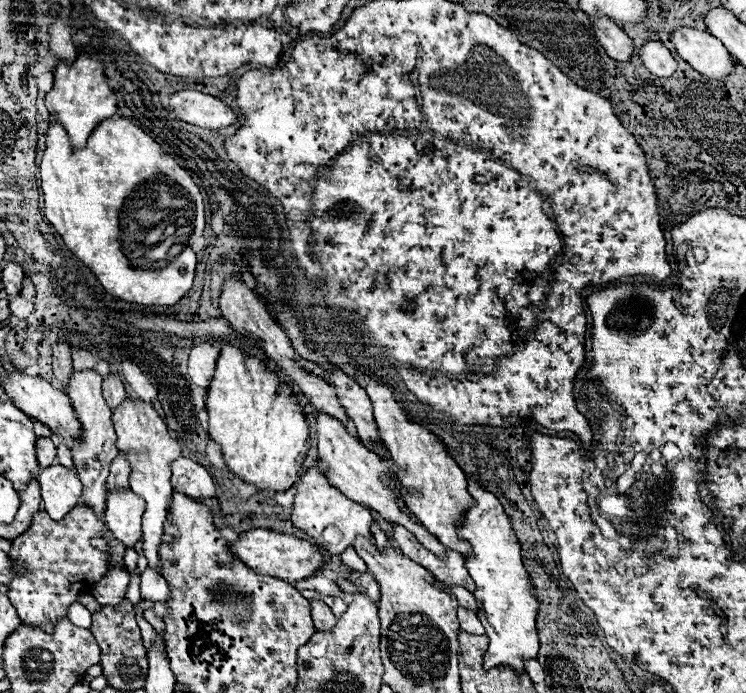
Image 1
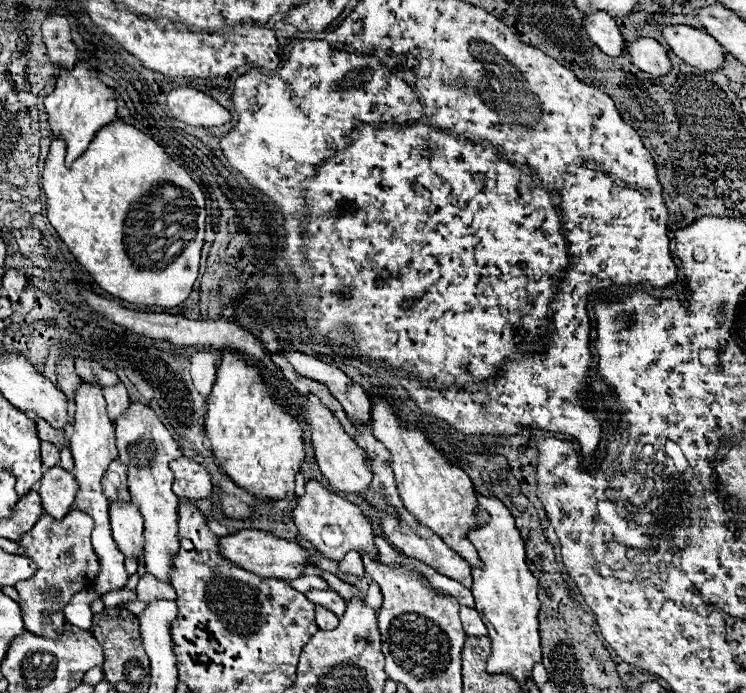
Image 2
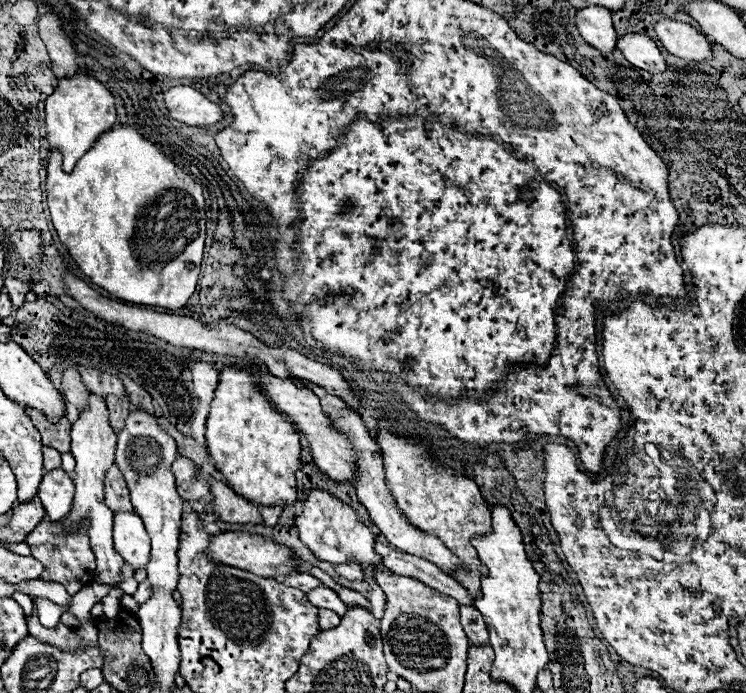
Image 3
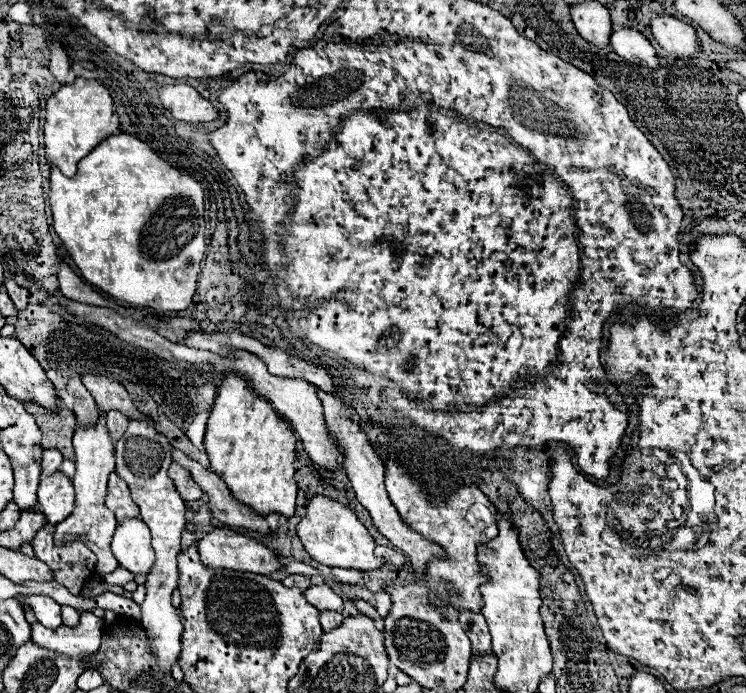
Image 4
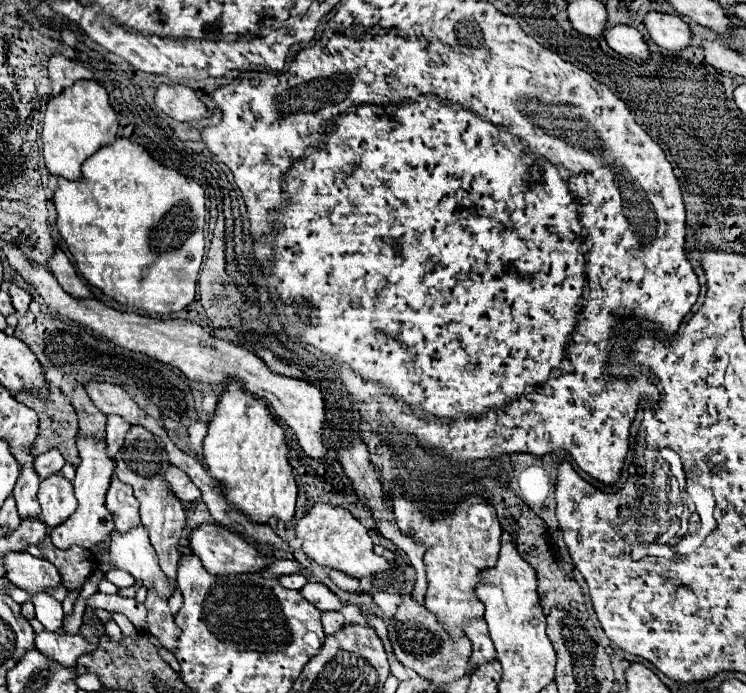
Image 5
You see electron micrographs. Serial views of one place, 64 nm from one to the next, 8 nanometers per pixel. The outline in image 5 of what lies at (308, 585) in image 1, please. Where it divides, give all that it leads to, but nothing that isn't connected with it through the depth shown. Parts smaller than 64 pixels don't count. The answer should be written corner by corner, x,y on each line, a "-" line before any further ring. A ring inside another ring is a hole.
284,574
284,576
278,576
278,582
280,582
280,586
284,586
288,590
300,590
300,586
304,586
304,582
308,582
308,580
302,574

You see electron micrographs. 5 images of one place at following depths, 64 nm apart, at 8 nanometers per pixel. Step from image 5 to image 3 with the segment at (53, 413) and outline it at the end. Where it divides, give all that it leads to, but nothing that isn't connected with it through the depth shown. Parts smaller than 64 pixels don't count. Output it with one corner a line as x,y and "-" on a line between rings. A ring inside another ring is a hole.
26,408
26,412
32,418
34,426
40,430
44,446
52,446
60,452
70,452
70,420
68,420
68,416
62,416
58,424
52,424
52,422
48,422
46,414
36,408

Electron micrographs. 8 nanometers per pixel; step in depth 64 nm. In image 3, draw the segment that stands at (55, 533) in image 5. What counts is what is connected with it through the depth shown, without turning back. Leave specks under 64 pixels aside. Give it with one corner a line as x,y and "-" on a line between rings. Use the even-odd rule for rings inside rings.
90,396
90,406
86,412
80,414
80,418
72,426
72,456
76,458
76,470
74,470
74,484
76,484
76,494
74,494
74,504
70,514
64,518
64,528
76,526
80,520
90,522
90,546
92,552
96,554
96,574
99,584
110,584
118,586
116,574
120,574
124,562
120,562
120,556
116,550
112,550
112,526
114,526
114,512
108,510
104,504
104,476
114,464
114,452
116,452
116,434
108,426
108,410
102,398

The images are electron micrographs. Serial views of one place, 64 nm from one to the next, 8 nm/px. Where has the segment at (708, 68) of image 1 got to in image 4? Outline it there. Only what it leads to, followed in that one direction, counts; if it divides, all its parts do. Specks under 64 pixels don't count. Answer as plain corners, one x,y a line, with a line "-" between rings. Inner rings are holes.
654,16
650,18
650,30
656,42
672,52
672,54
686,54
686,56
696,56
700,42
696,38
696,30
682,20
674,16

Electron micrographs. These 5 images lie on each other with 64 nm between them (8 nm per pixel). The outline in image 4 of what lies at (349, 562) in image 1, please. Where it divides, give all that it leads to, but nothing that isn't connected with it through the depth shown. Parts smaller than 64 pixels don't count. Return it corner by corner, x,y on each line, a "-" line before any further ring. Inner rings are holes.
340,568
332,570
332,574
334,574
334,578
336,578
340,584
350,584
350,586
358,584
360,578
362,578
360,572
354,572
354,570
340,570

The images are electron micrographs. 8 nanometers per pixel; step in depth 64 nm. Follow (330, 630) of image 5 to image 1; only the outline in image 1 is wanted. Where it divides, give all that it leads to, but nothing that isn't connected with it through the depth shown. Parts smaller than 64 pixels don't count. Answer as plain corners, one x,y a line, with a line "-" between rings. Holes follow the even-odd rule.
312,600
312,602
310,602
310,608
312,608
312,620
314,620
316,630
328,632
328,630
332,630
332,628
336,626
338,618
332,614
332,610
330,610
324,602

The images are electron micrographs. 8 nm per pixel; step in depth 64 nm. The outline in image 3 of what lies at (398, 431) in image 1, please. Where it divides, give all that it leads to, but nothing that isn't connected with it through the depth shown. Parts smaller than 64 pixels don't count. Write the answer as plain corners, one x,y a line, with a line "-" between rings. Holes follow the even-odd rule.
378,430
378,444
384,454
386,466
386,484
396,504
404,512
404,516
422,532
434,534
444,542
444,546
460,558
462,568
454,570
450,576
458,580
470,594
472,602
480,596
480,578
484,574
484,566
478,560
474,546
470,544
474,536
484,536
492,530
492,526
482,526
472,520
472,512
482,506
482,512
490,512
488,502
482,498
474,480
466,476
454,474
454,470
436,464
430,454
414,440
394,436
390,430

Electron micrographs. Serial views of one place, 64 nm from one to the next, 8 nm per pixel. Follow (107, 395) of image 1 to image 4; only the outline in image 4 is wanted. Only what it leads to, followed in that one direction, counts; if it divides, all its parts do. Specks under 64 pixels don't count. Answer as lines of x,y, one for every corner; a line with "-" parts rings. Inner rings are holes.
108,412
106,414
106,426
108,426
108,434
110,434
112,444
116,444
124,436
124,432
128,428
128,422
130,420
120,412

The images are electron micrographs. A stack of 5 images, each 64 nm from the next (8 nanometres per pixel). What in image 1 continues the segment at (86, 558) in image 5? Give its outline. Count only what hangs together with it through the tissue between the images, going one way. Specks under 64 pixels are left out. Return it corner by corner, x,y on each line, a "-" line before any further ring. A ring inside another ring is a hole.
76,506
60,522
54,522
44,512
34,514
32,526
12,542
8,554
14,562
28,566
28,574
10,582
8,594
24,624
42,628
50,634
56,620
66,616
70,602
74,602
78,594
90,590
106,574
108,554
90,544
90,538
104,530
106,526
86,506

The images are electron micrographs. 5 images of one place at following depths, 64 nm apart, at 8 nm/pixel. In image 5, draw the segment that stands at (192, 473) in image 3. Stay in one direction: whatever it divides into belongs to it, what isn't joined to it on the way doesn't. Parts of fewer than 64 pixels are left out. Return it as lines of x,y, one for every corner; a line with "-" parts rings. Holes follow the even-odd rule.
170,466
164,474
164,480
168,482
168,488
180,502
192,502
200,498
200,490
194,486
194,482
176,466

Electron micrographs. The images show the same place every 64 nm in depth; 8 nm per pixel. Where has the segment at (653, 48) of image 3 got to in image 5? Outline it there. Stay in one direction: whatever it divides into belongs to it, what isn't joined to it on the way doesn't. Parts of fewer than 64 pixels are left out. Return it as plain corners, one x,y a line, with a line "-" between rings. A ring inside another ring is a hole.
626,24
612,26
606,30
604,38
612,50
616,50
618,54
630,60
648,60
650,56
642,34
632,26
626,26

